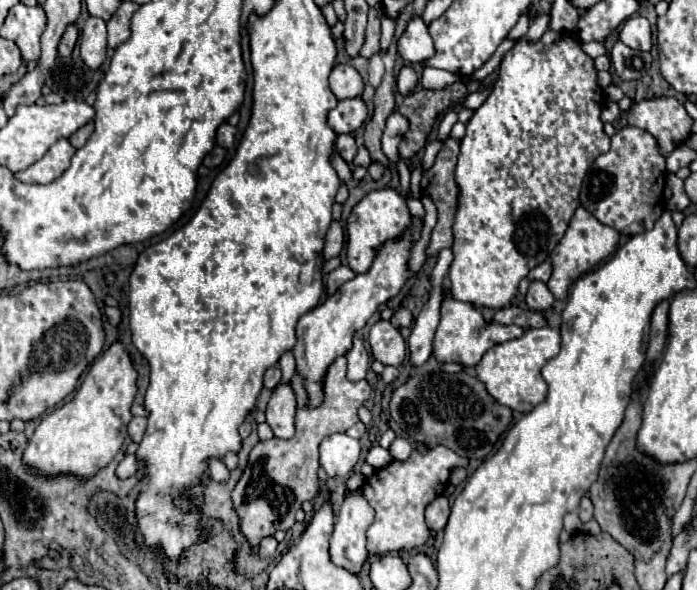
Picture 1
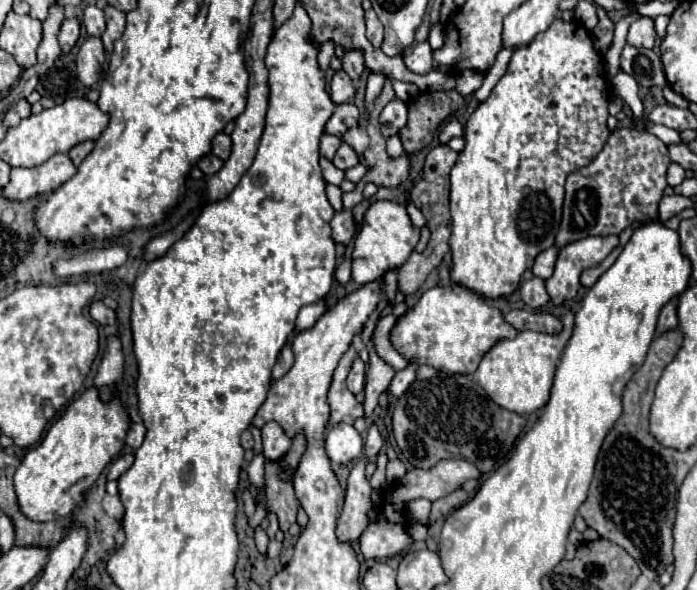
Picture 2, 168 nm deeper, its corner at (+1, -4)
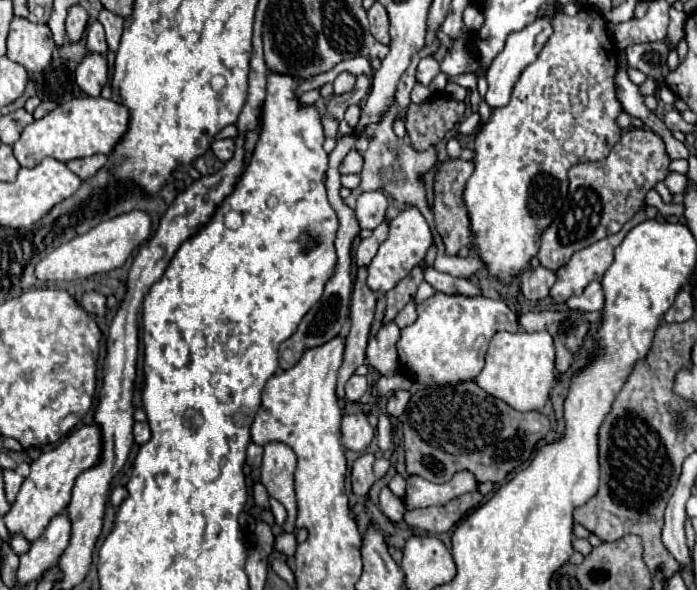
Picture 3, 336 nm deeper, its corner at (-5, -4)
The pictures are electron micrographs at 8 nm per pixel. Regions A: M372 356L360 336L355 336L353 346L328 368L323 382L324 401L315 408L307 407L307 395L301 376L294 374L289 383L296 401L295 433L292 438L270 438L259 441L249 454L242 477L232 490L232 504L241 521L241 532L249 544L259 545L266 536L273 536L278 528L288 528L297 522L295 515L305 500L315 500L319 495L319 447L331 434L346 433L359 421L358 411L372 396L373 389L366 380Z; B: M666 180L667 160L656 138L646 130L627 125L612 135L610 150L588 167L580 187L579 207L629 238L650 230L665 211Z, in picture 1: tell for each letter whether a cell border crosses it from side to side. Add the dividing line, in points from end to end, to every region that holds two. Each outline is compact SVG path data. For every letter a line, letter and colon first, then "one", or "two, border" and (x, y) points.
A: two, border (345, 355), (346, 376), (351, 381), (365, 379)
B: one

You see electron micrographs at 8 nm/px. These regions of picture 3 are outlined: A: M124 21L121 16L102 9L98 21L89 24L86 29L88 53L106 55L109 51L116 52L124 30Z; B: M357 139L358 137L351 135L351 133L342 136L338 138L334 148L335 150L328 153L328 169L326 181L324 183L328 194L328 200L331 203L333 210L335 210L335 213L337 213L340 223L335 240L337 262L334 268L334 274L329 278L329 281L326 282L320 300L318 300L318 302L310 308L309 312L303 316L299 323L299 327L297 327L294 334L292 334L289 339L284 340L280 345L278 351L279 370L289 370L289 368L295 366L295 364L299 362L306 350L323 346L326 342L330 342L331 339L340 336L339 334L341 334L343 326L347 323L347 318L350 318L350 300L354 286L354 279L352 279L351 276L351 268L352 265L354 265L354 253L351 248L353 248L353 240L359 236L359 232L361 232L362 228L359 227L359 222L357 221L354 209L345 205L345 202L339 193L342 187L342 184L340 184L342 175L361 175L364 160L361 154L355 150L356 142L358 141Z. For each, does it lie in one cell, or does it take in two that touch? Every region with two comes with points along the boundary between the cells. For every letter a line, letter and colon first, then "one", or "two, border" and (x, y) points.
A: two, border (98, 21), (104, 31), (108, 51)
B: two, border (354, 147), (342, 158), (338, 165), (338, 170), (342, 174)

